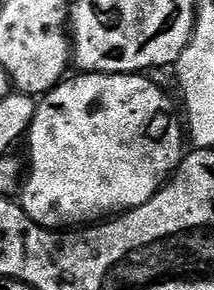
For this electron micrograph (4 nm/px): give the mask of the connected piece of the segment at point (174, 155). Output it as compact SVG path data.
M90 72L87 74L76 74L76 77L74 76L75 75L57 84L51 92L47 93L47 95L45 95L43 99L41 99L39 103L37 103L34 122L30 126L30 130L28 131L28 135L26 137L26 145L28 144L28 158L26 157L26 179L23 181L22 187L20 188L18 193L18 203L20 207L24 209L25 214L27 214L27 216L30 217L30 219L35 222L38 226L42 226L43 228L51 228L53 230L72 230L75 229L77 226L92 226L95 225L97 222L103 221L105 219L106 214L123 214L129 212L131 208L137 208L138 206L142 206L143 204L145 204L145 202L148 201L149 198L151 198L151 196L155 192L159 192L160 189L164 187L169 177L171 177L173 173L175 173L176 169L179 168L181 159L186 152L186 147L184 148L184 140L186 144L186 132L185 129L182 127L181 117L180 120L178 117L176 117L176 108L174 105L172 105L171 98L168 97L167 94L164 93L163 90L155 84L154 81L147 80L149 78L147 75Z

